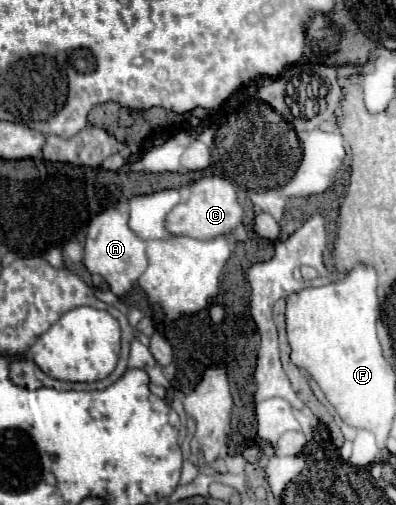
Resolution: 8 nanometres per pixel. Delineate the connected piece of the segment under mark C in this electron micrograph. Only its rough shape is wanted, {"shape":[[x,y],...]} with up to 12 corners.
{"shape":[[210,176],[168,214],[176,236],[230,236],[244,218],[234,184]]}

